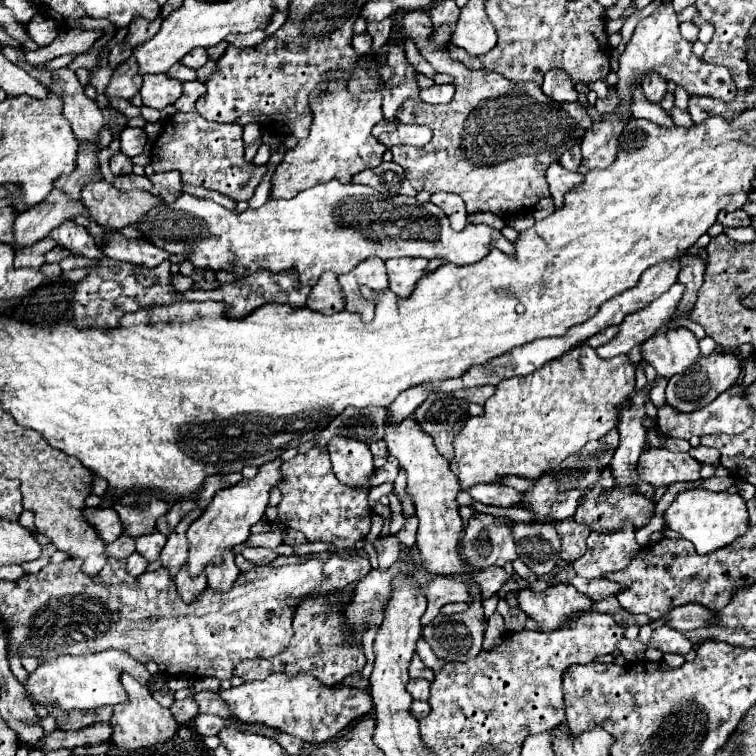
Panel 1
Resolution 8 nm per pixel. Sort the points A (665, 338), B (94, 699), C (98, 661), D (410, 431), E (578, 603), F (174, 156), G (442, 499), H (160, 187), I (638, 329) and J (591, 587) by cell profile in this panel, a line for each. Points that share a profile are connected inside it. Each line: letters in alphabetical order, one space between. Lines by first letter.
A
B C
D G
E
F
H
I
J

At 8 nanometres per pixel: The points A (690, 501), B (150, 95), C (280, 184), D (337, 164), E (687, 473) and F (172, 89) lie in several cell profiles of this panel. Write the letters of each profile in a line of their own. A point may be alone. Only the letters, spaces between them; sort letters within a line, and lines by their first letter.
A
B F
C D
E

